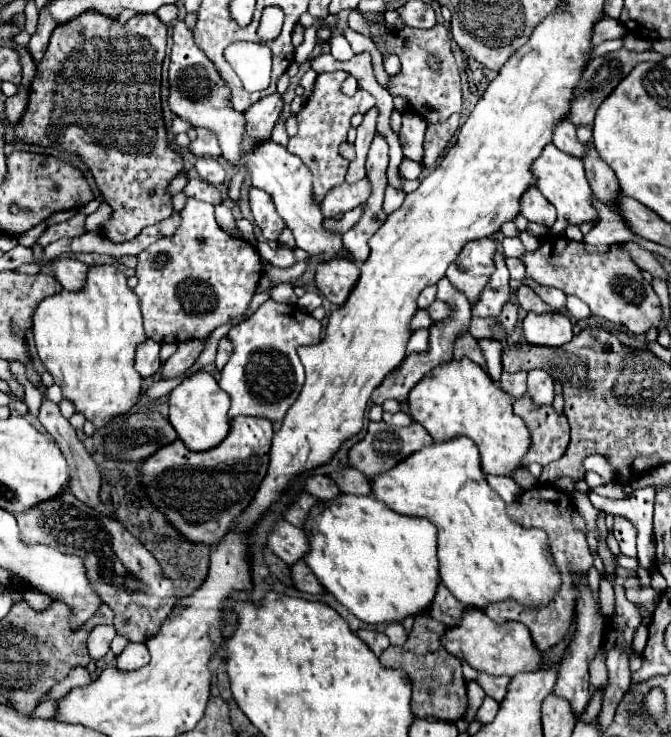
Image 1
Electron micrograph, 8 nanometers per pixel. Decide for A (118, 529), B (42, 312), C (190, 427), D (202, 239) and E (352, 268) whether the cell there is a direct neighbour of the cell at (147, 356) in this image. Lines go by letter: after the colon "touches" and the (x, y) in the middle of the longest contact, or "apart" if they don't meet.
A: apart
B: touches (134, 359)
C: apart
D: touches (153, 340)
E: apart

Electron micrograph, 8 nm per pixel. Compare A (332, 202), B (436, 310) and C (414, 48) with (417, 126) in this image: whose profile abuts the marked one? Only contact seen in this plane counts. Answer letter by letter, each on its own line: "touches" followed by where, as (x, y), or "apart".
A: apart
B: apart
C: touches (418, 116)

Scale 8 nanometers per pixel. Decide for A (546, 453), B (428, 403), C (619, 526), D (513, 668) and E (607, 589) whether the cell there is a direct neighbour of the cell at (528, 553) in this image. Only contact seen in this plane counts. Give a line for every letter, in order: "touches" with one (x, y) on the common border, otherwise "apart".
A: apart
B: touches (473, 441)
C: apart
D: touches (476, 607)
E: apart

